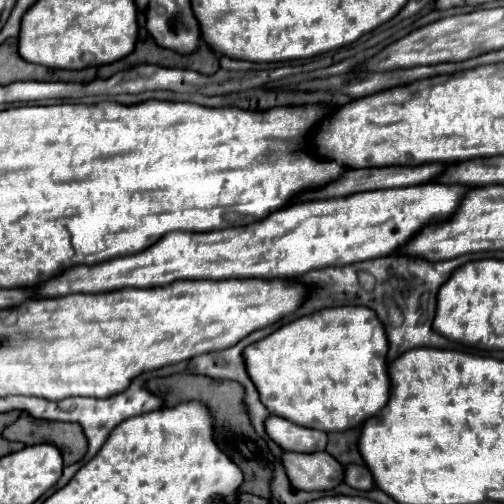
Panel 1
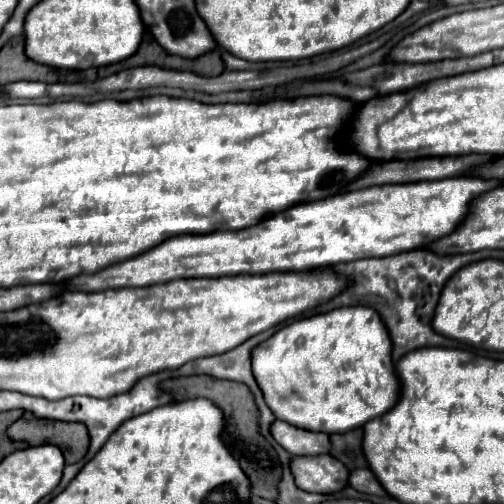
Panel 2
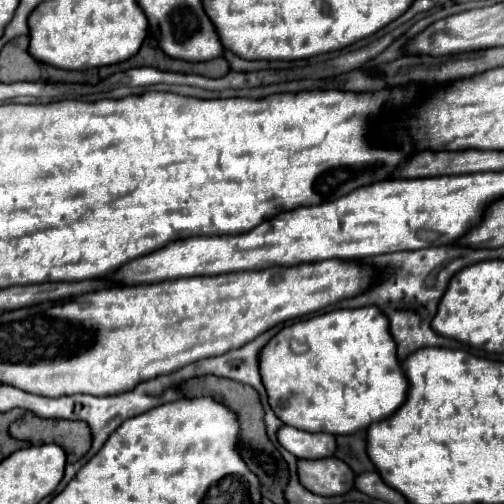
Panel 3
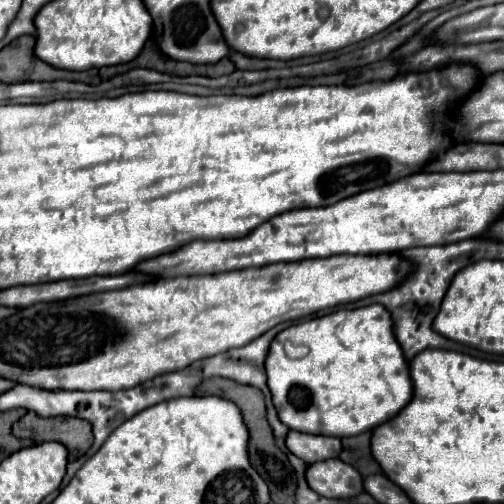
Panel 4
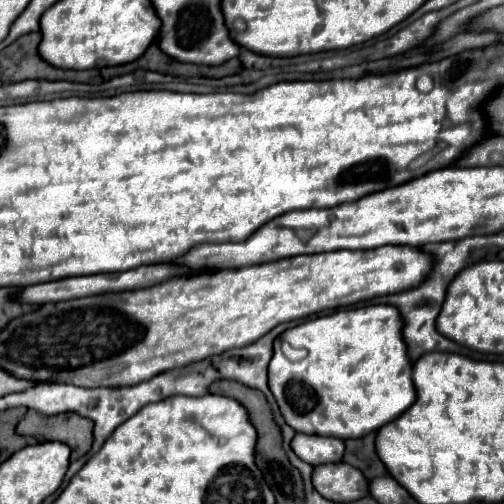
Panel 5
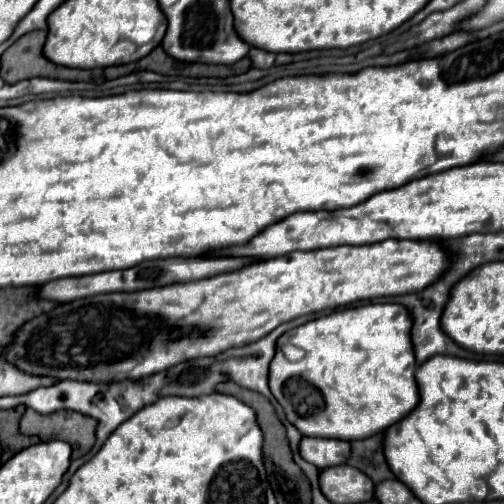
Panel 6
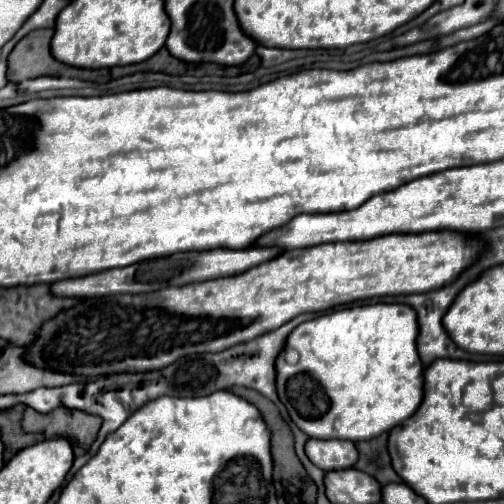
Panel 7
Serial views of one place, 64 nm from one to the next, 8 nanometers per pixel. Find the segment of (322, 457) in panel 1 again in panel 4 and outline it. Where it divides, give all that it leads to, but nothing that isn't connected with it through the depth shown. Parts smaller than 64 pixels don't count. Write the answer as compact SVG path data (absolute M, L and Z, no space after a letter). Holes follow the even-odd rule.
M340 458L306 466L306 482L324 498L350 498L362 492L362 476Z

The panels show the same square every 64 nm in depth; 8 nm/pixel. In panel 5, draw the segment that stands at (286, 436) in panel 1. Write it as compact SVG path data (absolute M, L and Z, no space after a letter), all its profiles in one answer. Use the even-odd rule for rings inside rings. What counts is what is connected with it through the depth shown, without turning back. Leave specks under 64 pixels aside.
M296 434L290 442L294 454L316 466L316 464L328 464L328 462L340 462L344 456L344 442L332 440L326 436L308 436L308 434Z

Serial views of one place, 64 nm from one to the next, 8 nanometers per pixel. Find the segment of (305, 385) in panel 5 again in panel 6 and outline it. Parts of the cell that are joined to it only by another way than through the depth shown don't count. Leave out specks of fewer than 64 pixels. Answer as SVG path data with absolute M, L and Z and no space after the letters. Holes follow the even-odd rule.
M368 304L368 306L360 306L360 308L336 310L328 316L320 316L316 320L310 320L310 322L298 326L298 328L288 330L278 340L278 352L276 352L274 360L270 362L270 390L272 390L274 398L278 400L278 404L284 408L286 420L292 426L296 426L302 436L320 436L320 438L338 438L338 440L364 440L372 434L384 432L388 426L402 420L418 404L418 386L416 386L416 380L414 380L414 370L416 370L416 360L412 356L412 342L408 340L408 312L406 312L406 308L400 306L400 304Z

